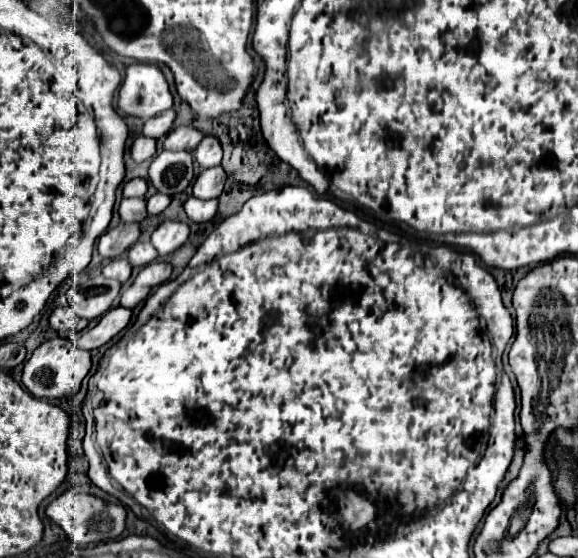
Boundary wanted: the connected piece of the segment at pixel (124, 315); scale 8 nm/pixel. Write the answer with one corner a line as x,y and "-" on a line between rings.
121,305
109,309
109,311
99,319
99,323
97,323
93,329
89,329
87,333
83,333
83,335
79,337
77,345
79,345
81,349
87,349
87,351
105,345
107,341
111,341
117,333
121,333
121,331
129,325
131,315
133,315
133,313
131,313
127,307
121,307

